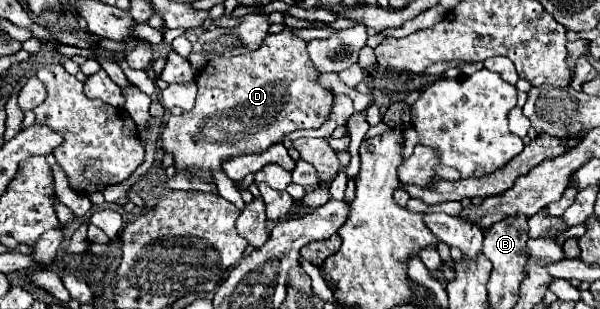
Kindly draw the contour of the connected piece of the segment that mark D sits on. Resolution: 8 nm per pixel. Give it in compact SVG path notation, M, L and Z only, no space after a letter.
M285 28L277 34L267 34L267 38L263 40L261 48L255 50L255 52L249 52L249 54L241 54L241 56L233 56L233 58L215 58L211 62L207 62L207 66L199 72L197 76L197 86L199 86L199 92L197 92L197 100L195 100L195 108L191 112L183 112L181 116L169 116L165 128L163 128L163 134L161 134L161 140L163 140L163 148L167 154L173 154L175 158L175 168L177 170L187 170L187 166L199 166L203 172L199 172L197 176L201 180L209 180L213 182L211 178L211 170L221 170L221 162L229 160L229 158L235 158L235 156L241 156L241 154L259 154L259 152L265 152L269 146L273 146L279 138L283 138L285 134L293 132L293 130L301 130L301 128L319 128L331 114L331 104L333 104L333 94L329 90L325 90L321 84L319 84L319 72L317 68L313 68L309 56L307 56L307 42L301 40L297 34L293 34L291 28Z

